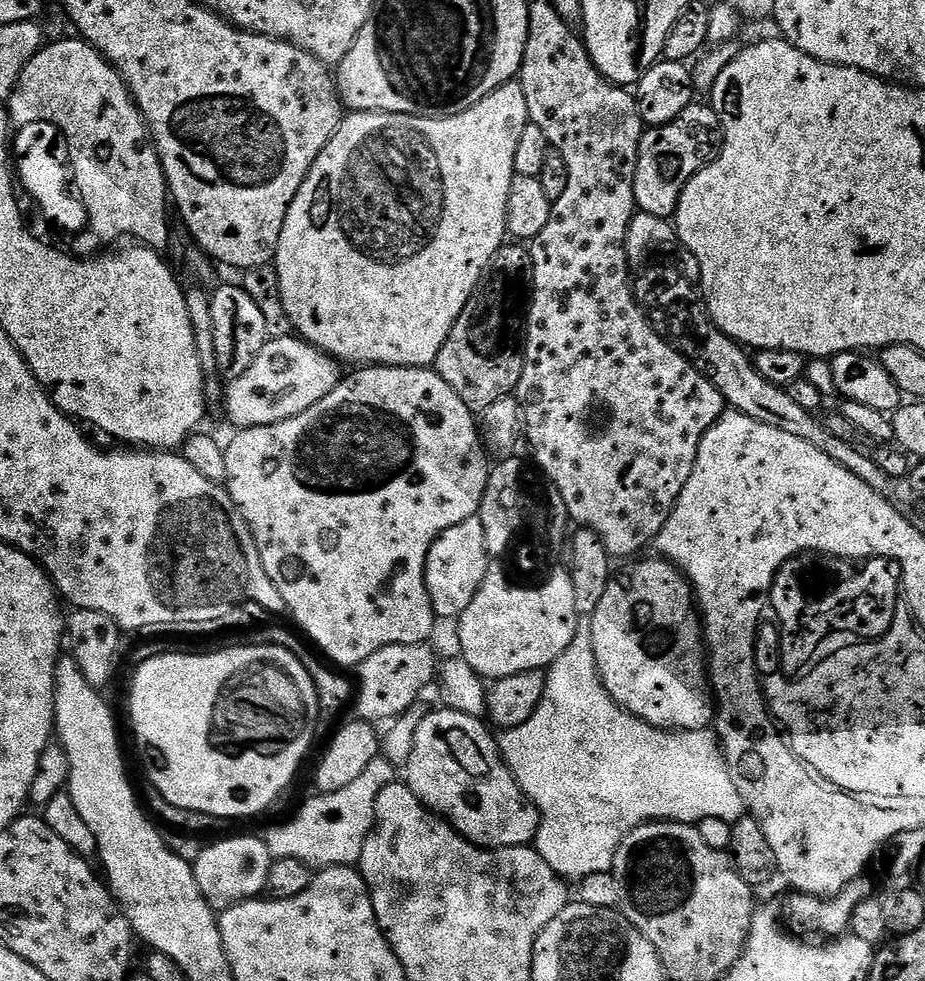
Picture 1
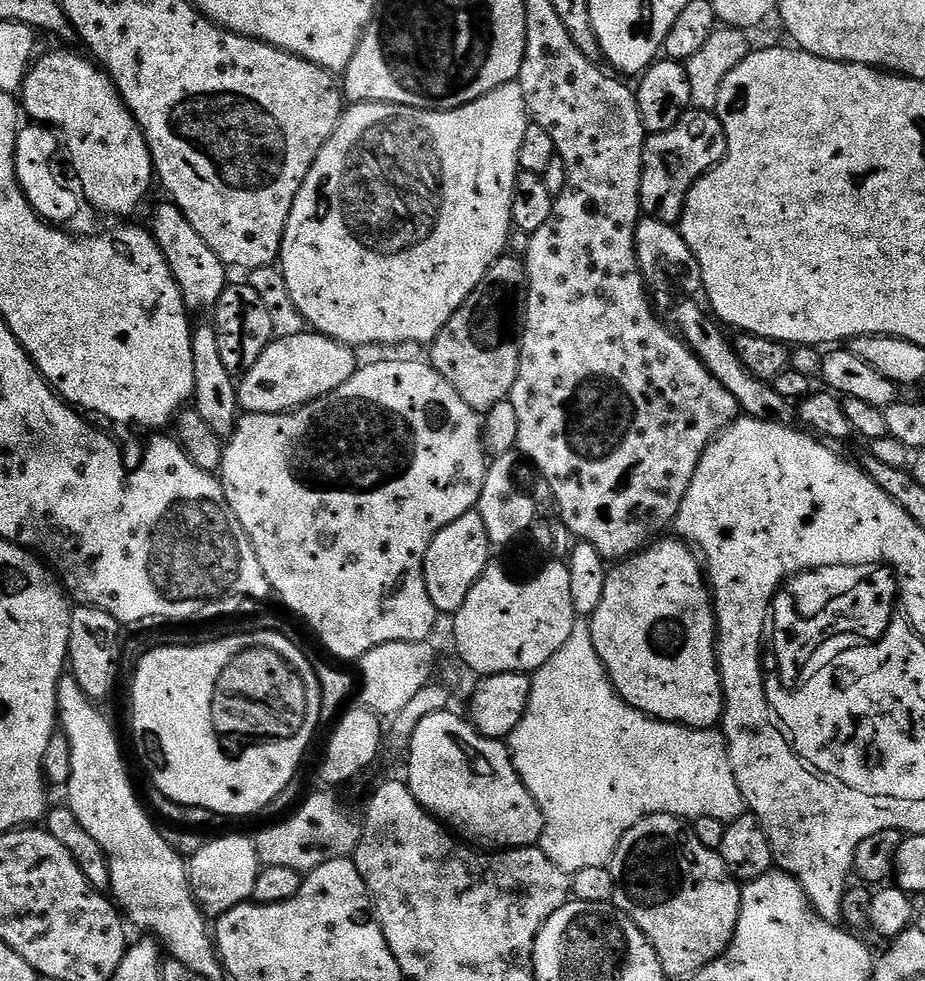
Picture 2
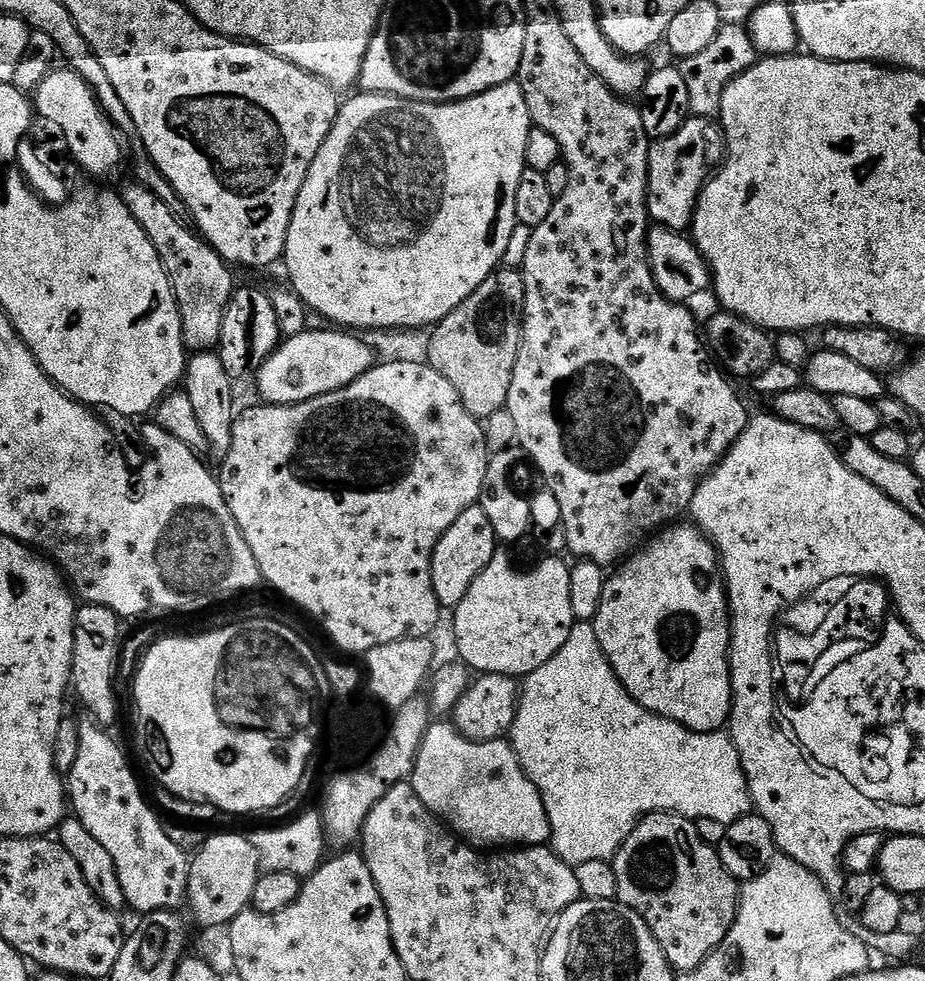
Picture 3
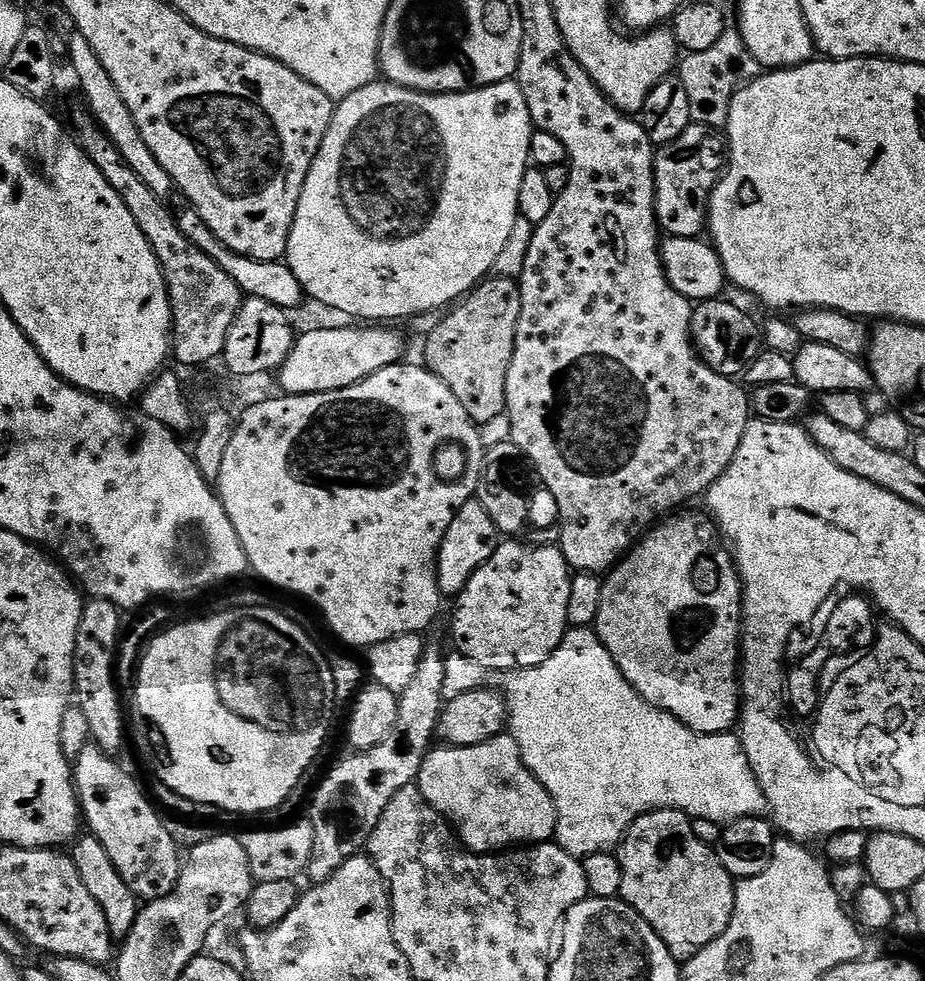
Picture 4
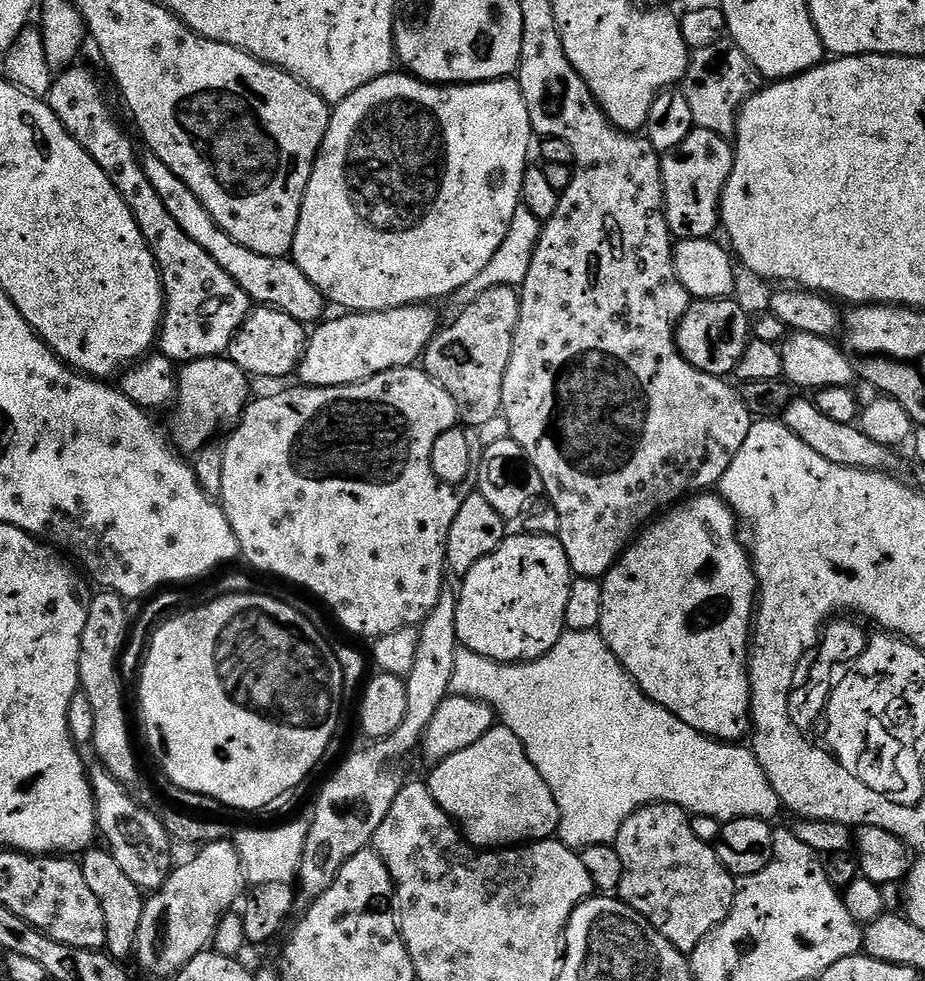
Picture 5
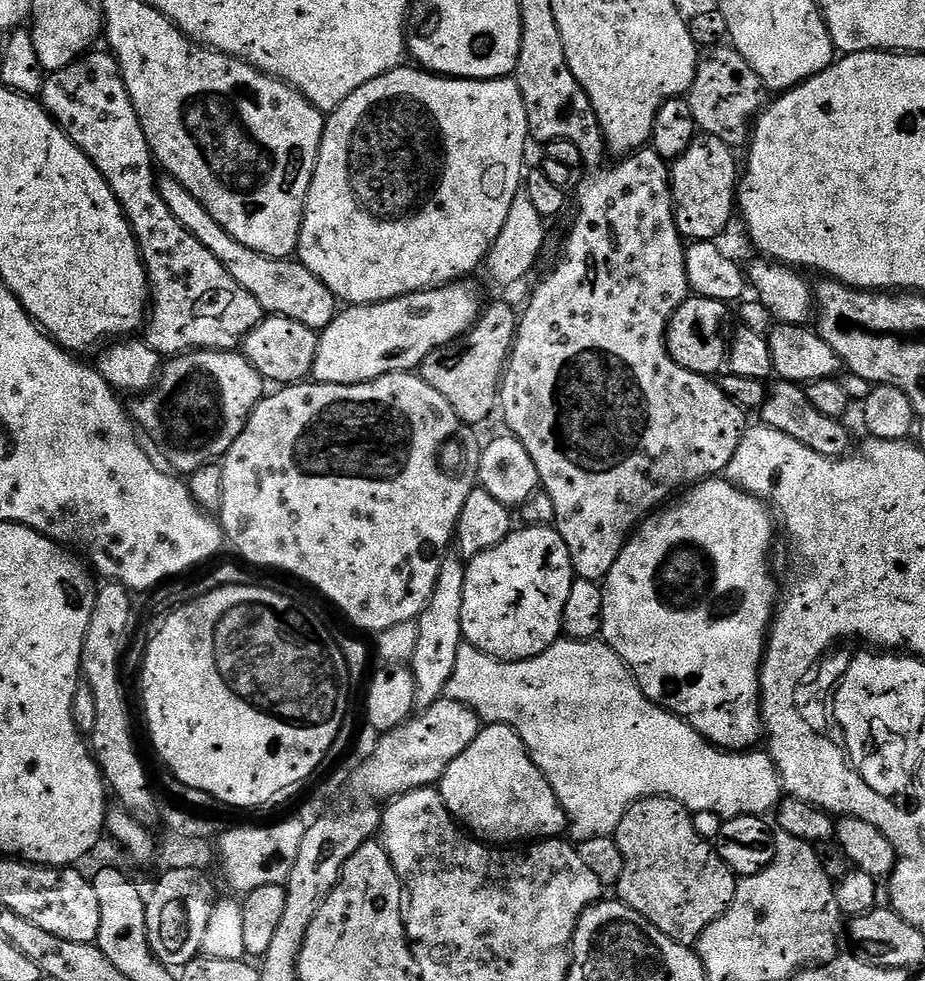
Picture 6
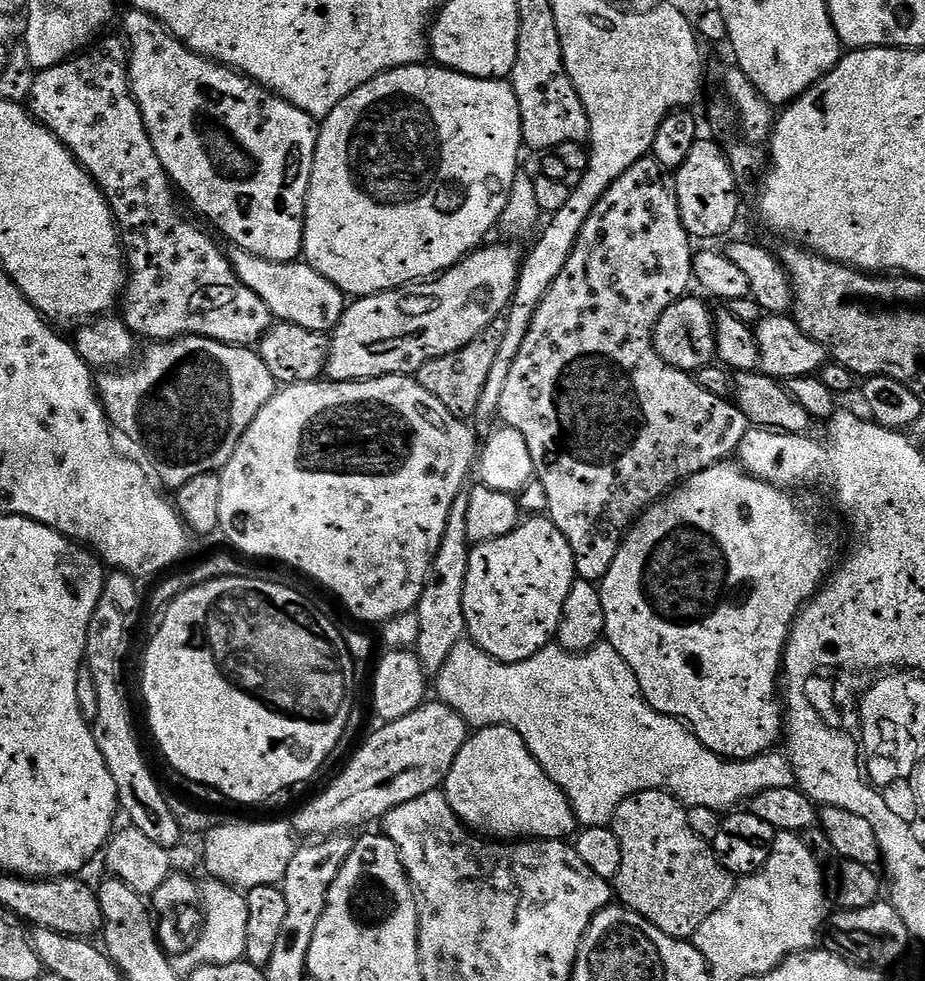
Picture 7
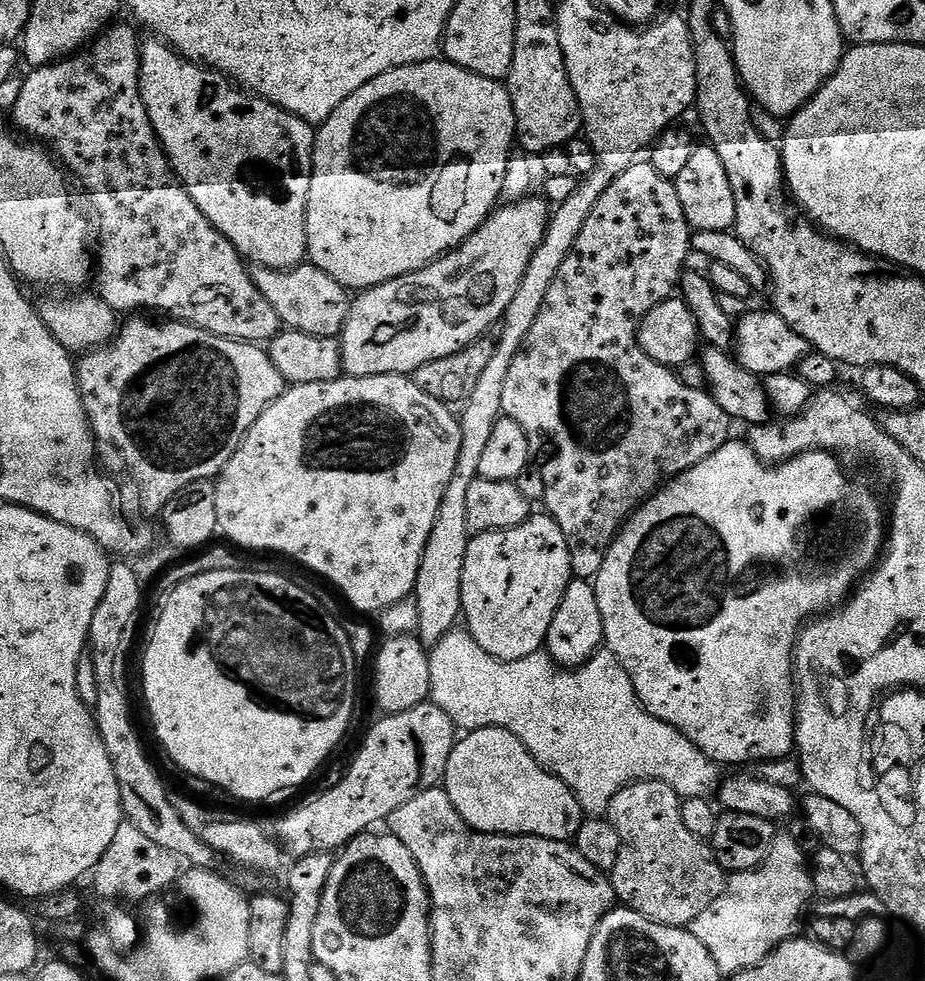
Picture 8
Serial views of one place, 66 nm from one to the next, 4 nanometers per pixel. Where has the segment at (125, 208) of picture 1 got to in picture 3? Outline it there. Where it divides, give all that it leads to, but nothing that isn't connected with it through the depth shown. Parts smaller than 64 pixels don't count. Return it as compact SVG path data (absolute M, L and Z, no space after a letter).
M53 69L34 91L35 111L39 117L41 115L44 119L60 128L73 158L82 169L94 176L106 176L117 168L122 158L122 150L118 140L120 139L119 135L103 110L101 110L100 103L97 102L93 91L90 90L89 84L72 69L61 69Z

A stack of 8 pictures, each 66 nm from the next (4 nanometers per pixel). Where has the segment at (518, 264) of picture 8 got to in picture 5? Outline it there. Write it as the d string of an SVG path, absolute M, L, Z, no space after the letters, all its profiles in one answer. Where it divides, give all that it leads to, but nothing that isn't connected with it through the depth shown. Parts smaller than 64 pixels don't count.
M411 304L385 312L353 312L340 314L337 320L325 319L317 332L309 335L298 369L299 383L309 388L340 388L343 384L361 384L386 370L415 365L438 331L432 308Z

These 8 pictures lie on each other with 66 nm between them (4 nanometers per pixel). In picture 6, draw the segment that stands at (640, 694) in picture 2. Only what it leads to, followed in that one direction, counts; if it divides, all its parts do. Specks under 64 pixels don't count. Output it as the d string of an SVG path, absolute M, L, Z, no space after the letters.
M709 478L689 487L679 498L651 513L628 538L628 545L618 554L618 562L610 566L610 574L602 581L602 639L622 658L638 686L659 708L680 716L705 740L725 752L746 752L761 743L764 721L760 715L760 663L768 647L768 634L778 607L776 580L768 573L768 551L772 548L774 512L763 500L736 487L727 478Z

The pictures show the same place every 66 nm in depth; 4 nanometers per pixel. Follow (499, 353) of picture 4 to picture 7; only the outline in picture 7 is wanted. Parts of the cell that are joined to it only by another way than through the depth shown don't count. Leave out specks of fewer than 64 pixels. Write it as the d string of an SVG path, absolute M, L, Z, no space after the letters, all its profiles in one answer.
M503 319L494 321L466 346L423 364L414 373L414 379L422 386L422 390L430 390L430 394L434 394L434 398L438 398L438 402L450 410L450 414L461 418L475 417L478 413L478 398L482 398L482 390L486 386L486 378L490 376L490 369L494 366L503 333Z

